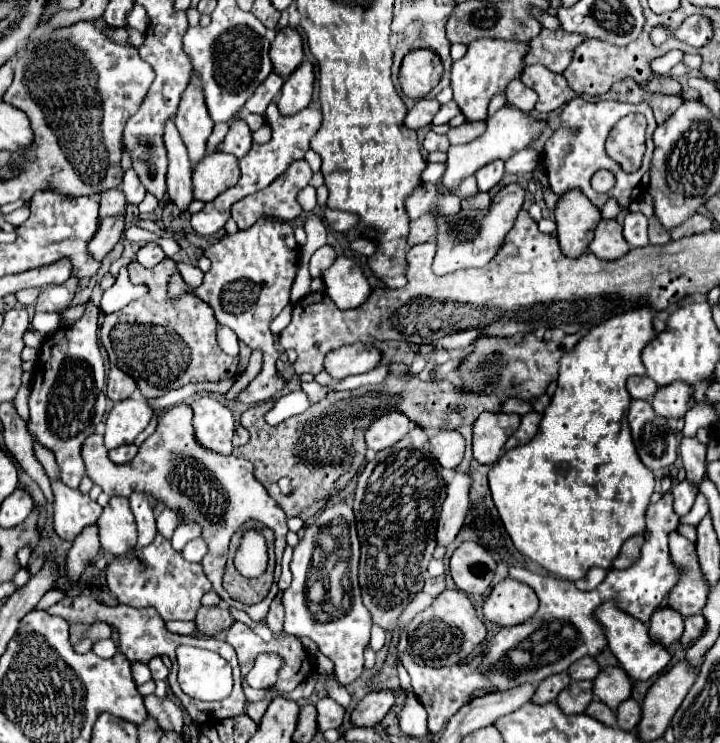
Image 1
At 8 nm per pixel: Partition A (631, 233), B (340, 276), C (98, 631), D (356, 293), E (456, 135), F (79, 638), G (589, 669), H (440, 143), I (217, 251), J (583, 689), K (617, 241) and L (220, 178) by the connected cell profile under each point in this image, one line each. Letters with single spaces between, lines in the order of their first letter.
A
B D
C F
E
G
H
I
J
K
L

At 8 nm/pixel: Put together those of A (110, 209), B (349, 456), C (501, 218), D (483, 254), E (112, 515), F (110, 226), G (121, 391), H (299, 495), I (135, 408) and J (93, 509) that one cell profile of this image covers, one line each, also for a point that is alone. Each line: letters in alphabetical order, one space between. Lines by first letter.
A
B H
C D
E
F
G
I
J

